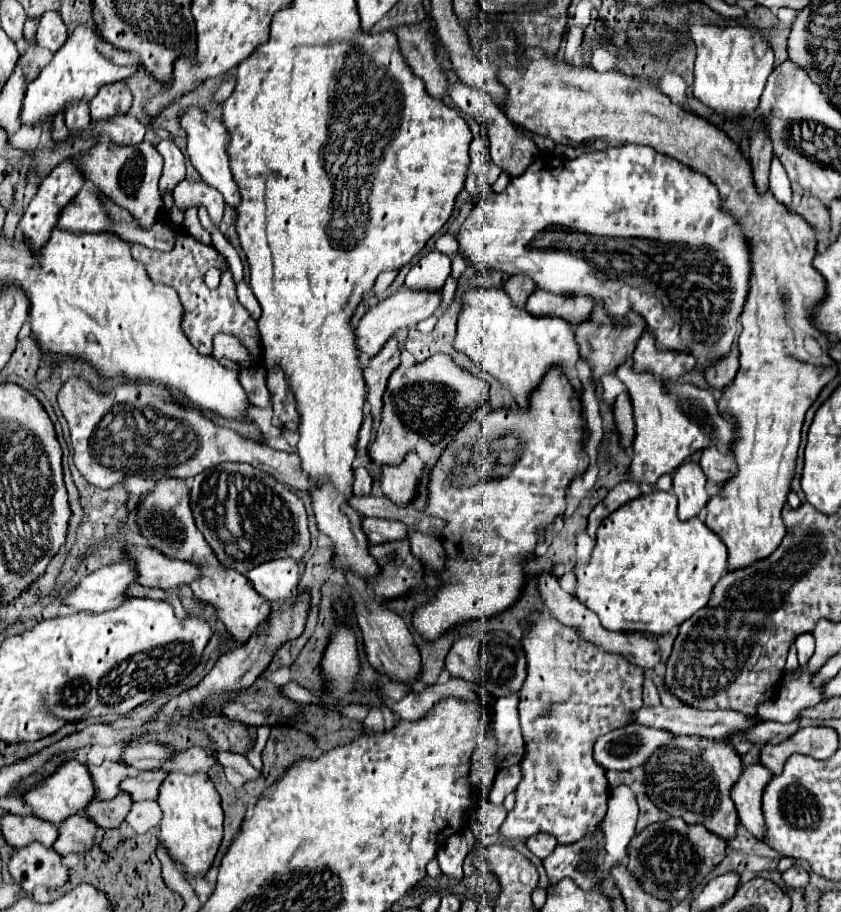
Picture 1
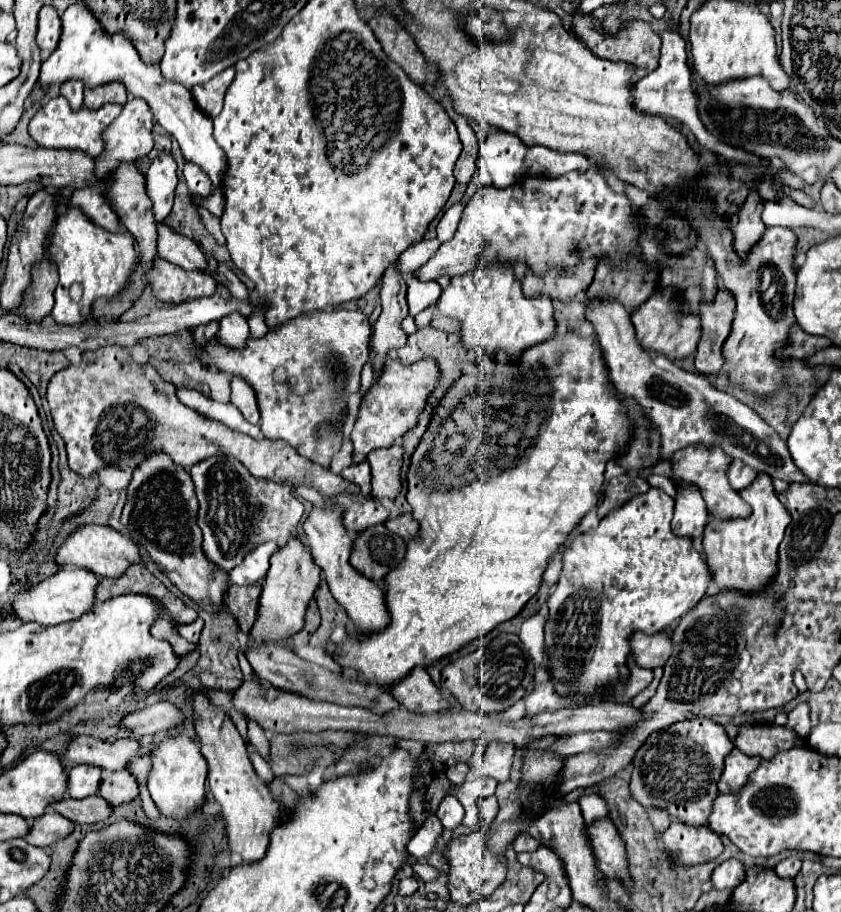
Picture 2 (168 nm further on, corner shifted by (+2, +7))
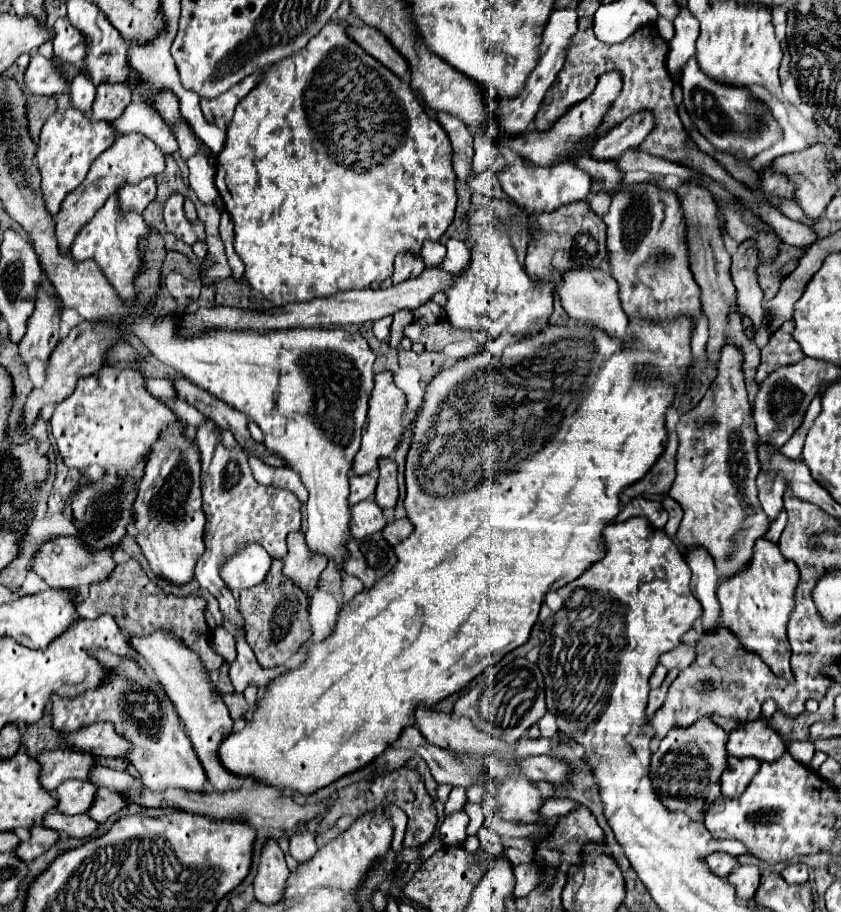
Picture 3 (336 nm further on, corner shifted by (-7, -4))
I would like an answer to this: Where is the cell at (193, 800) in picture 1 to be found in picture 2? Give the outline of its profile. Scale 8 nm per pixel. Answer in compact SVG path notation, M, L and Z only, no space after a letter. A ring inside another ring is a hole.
M183 733L165 737L163 743L153 751L153 769L147 779L147 789L161 815L185 821L189 815L199 811L205 803L205 781L207 761L191 737Z

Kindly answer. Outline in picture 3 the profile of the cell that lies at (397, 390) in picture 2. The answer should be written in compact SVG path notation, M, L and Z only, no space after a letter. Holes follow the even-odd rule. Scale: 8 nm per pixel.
M380 372L374 376L374 390L370 394L368 402L368 416L366 416L366 426L362 430L362 446L360 452L354 458L352 470L354 474L368 474L376 470L376 462L384 456L392 456L398 444L398 436L402 434L402 412L406 408L406 396L404 392L394 384L392 374Z

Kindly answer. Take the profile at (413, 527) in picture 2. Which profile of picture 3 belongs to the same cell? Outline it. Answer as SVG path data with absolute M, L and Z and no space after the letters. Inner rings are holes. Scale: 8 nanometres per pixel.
M400 518L400 520L394 520L392 524L386 524L384 530L382 530L382 536L386 538L386 542L390 546L394 546L396 542L400 542L400 538L408 536L412 532L412 524L408 518Z

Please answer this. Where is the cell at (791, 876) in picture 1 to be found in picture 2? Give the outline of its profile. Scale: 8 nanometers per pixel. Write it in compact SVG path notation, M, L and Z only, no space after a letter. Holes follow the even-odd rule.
M787 857L775 867L775 873L779 877L785 877L785 879L793 879L799 871L801 871L801 859L799 857Z

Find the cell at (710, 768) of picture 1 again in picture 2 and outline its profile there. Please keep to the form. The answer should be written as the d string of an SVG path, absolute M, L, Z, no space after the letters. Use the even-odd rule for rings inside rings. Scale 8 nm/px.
M705 717L677 721L667 729L655 731L633 757L631 795L647 809L665 809L673 821L691 827L707 825L713 803L719 797L717 781L721 779L725 757L733 747L725 729Z

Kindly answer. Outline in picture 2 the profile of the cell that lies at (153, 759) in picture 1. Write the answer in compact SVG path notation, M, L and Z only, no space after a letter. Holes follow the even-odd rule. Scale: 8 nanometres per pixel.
M79 735L69 743L69 749L61 759L65 769L85 763L85 765L97 765L101 769L117 771L117 769L129 767L139 747L141 743L135 737L125 737L109 743L109 741L93 739L89 735Z

